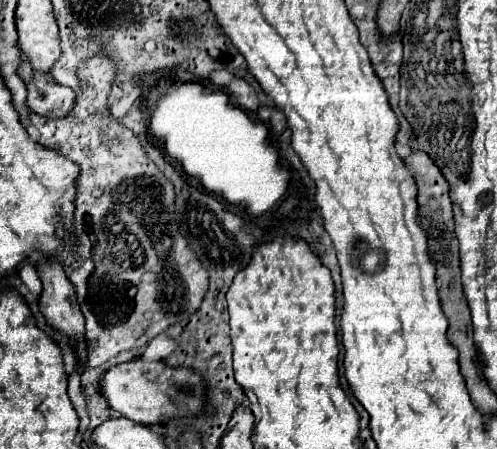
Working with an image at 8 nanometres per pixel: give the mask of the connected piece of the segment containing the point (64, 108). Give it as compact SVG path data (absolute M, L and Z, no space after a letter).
M20 56L20 72L16 72L28 90L28 108L40 116L60 118L66 116L74 106L74 90L54 82L50 72L32 70L28 58Z

